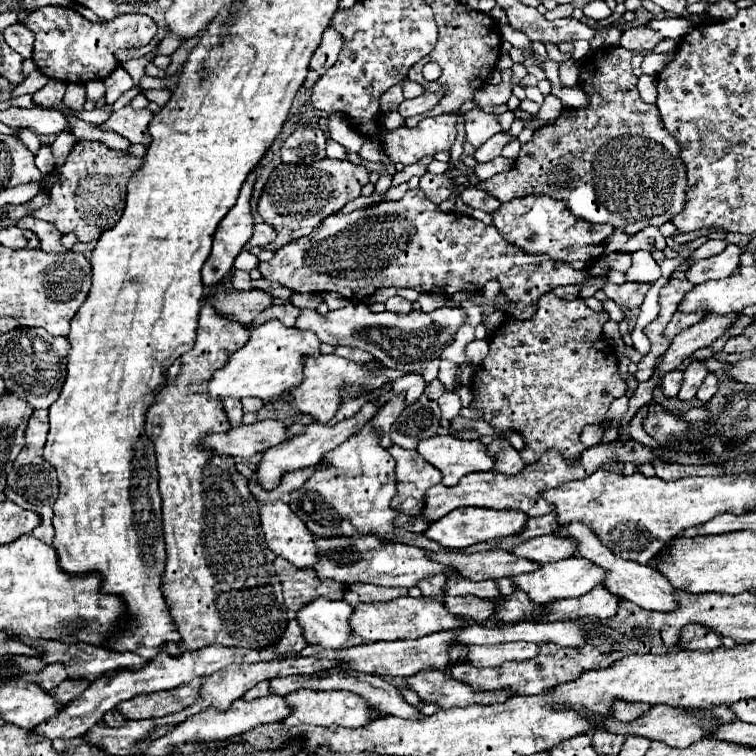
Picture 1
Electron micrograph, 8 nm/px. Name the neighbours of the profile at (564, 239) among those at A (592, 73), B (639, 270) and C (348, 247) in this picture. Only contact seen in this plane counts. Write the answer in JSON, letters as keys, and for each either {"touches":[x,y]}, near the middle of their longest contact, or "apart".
{"A":{"touches":[566,206]},"B":"apart","C":{"touches":[532,253]}}

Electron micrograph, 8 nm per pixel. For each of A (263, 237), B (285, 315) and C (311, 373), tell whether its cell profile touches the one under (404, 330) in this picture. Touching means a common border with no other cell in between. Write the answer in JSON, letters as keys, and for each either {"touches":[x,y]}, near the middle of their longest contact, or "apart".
{"A":"apart","B":{"touches":[296,317]},"C":{"touches":[393,369]}}

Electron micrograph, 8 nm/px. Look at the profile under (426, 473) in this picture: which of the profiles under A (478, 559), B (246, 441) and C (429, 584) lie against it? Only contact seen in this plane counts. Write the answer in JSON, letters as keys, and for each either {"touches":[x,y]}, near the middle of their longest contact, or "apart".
{"A":"apart","B":"apart","C":"apart"}

